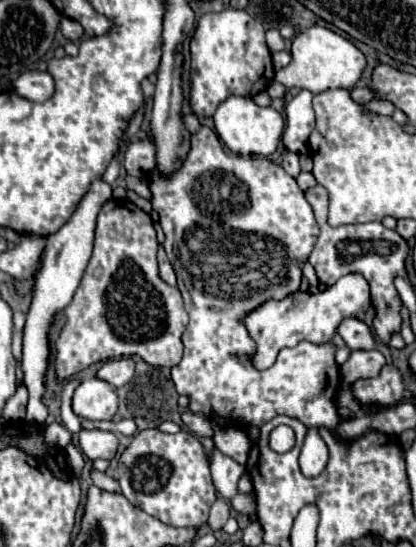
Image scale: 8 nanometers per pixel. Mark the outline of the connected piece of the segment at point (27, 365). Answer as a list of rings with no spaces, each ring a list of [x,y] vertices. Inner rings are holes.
[[[101,179],[93,181],[87,195],[79,203],[77,211],[71,215],[69,223],[65,227],[61,227],[57,233],[47,237],[47,245],[43,251],[45,263],[43,263],[43,269],[41,269],[37,281],[35,281],[33,301],[31,301],[31,309],[27,313],[25,337],[23,337],[23,373],[25,373],[25,387],[29,389],[29,403],[27,403],[27,417],[25,419],[29,423],[41,425],[47,417],[47,407],[41,401],[43,391],[45,391],[43,379],[45,379],[45,369],[47,369],[47,359],[49,359],[47,333],[53,323],[53,315],[71,303],[73,293],[79,287],[79,281],[83,277],[83,271],[85,271],[91,251],[93,251],[93,233],[95,233],[97,213],[103,207],[103,203],[111,199],[111,195],[113,195],[111,185],[103,183]]]

